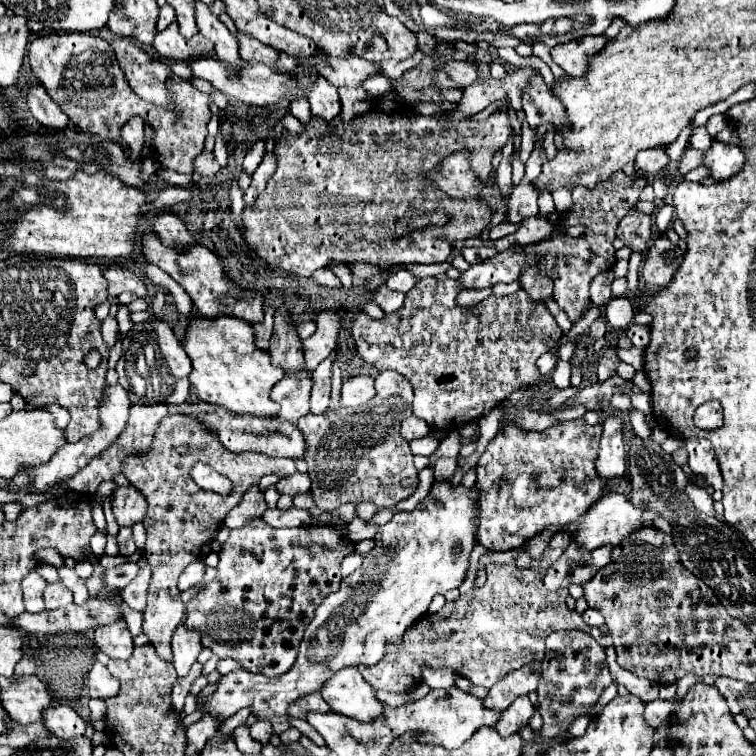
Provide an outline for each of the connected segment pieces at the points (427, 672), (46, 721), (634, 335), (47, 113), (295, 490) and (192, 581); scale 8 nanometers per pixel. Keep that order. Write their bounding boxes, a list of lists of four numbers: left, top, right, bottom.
[[423,667,455,689],[43,705,89,739],[623,323,649,349],[27,85,67,127],[275,473,311,497],[178,561,205,591]]

